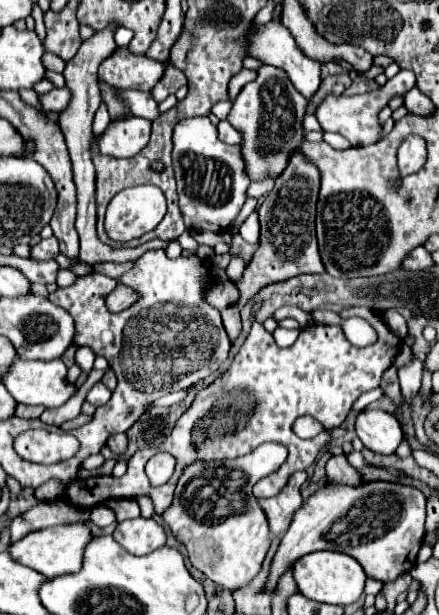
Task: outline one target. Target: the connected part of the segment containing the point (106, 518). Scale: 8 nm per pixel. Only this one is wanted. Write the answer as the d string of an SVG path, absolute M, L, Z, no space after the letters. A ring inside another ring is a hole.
M97 506L97 508L91 510L89 520L91 520L93 524L105 528L105 526L109 526L109 524L115 522L115 514L113 514L113 510L109 510L107 506Z

